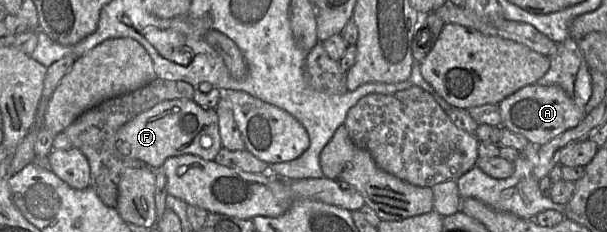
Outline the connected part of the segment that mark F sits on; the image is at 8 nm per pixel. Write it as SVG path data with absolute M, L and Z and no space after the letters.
M193 99L164 100L140 113L117 132L117 149L151 169L159 169L165 160L192 154L212 161L222 148L219 119L215 108L203 108Z

